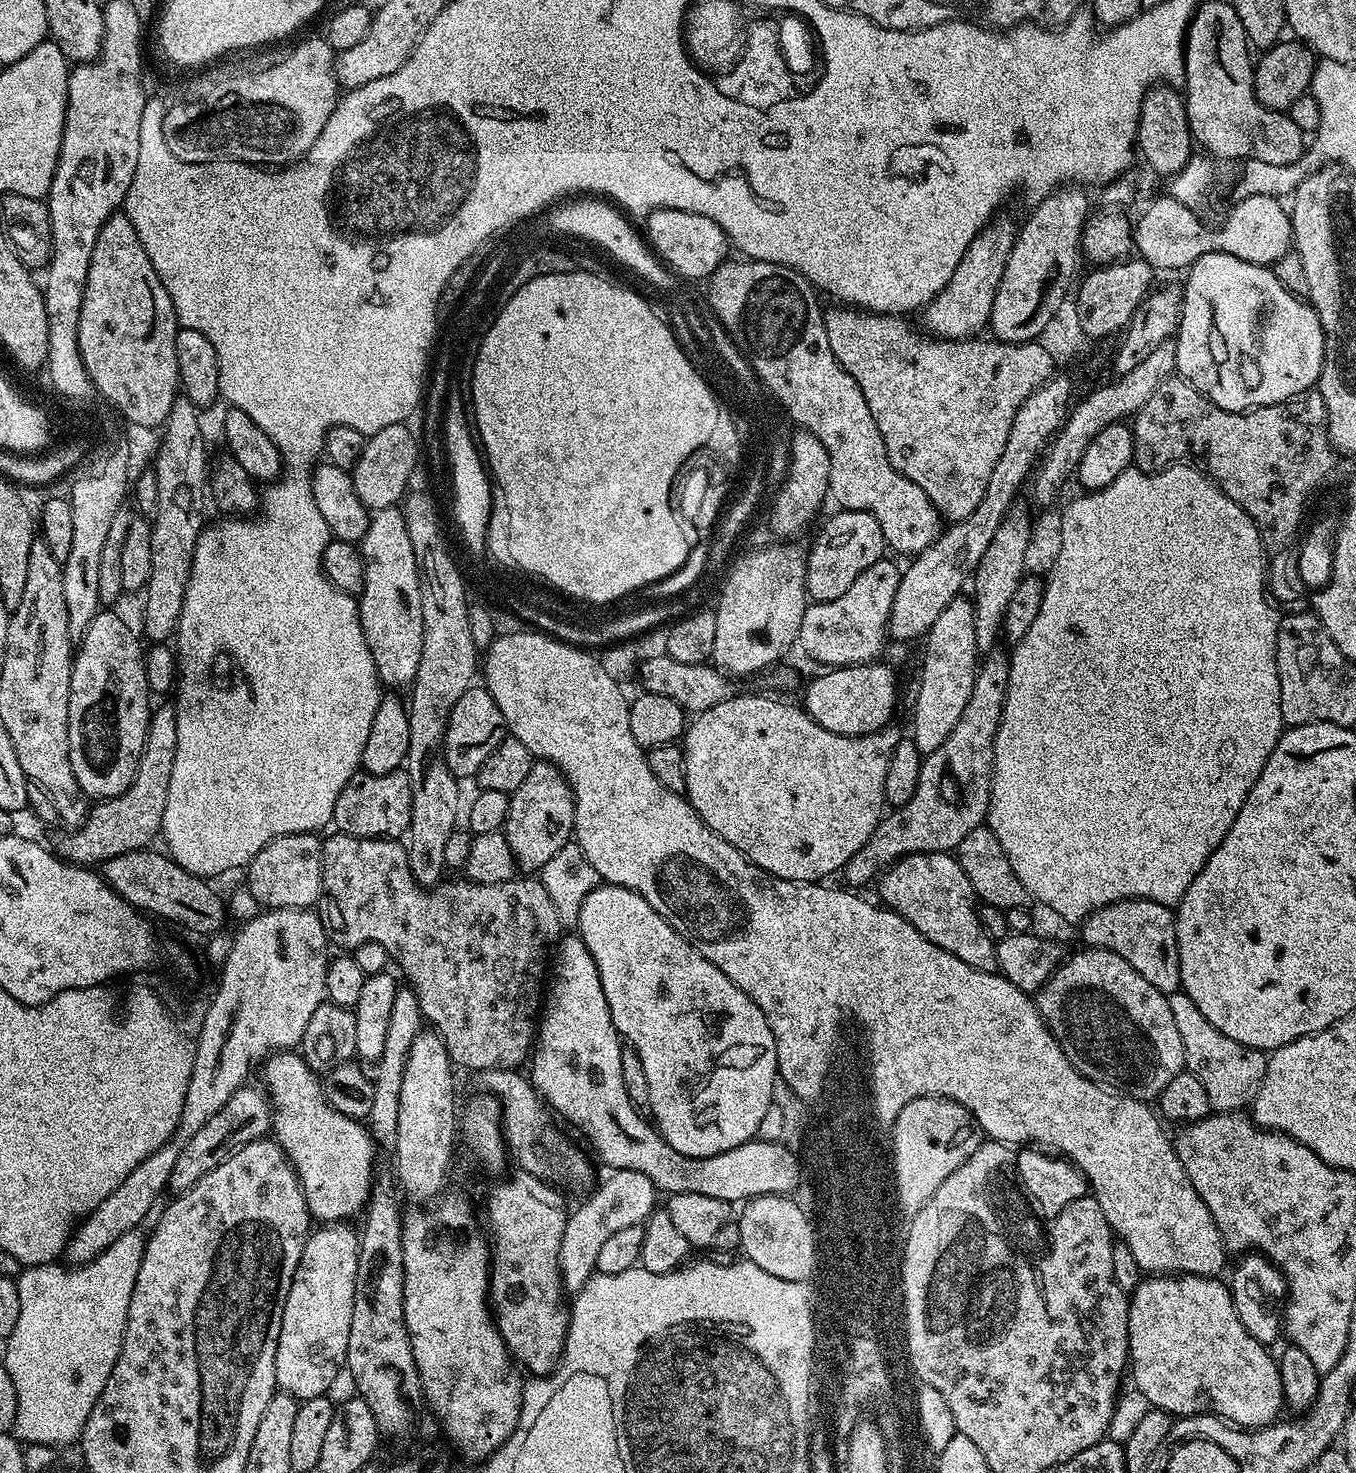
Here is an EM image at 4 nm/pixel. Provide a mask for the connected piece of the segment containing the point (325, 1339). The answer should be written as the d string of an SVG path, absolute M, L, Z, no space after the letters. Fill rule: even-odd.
M328 1222L309 1235L290 1282L290 1294L286 1294L276 1351L276 1386L279 1391L290 1393L297 1402L325 1395L329 1391L328 1387L335 1382L336 1375L342 1372L348 1358L350 1314L354 1314L354 1282L358 1274L360 1249L357 1229L348 1227L352 1226L344 1222Z

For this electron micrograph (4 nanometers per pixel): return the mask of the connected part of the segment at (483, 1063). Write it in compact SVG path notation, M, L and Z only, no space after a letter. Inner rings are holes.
M339 831L333 835L329 840L323 841L320 853L322 886L324 887L320 921L324 923L329 941L335 947L337 944L340 947L337 949L340 950L354 950L366 942L378 942L378 946L382 946L382 950L388 952L394 964L397 964L404 971L405 978L409 980L405 981L418 998L425 1021L430 1025L431 1031L440 1035L440 1041L446 1046L448 1057L452 1059L452 1063L457 1069L473 1068L473 1073L476 1074L490 1070L506 1070L507 1068L519 1069L520 1063L523 1060L525 1063L529 1059L534 1047L538 1031L538 1017L542 1012L542 989L546 984L546 969L550 964L550 949L562 936L562 925L558 918L558 912L555 910L543 882L539 878L513 878L506 882L476 884L467 878L461 878L461 880L445 879L435 888L425 890L417 884L408 865L407 847L399 839L352 837Z

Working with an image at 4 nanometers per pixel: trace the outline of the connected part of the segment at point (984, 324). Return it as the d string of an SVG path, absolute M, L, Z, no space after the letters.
M999 216L989 220L974 242L970 242L950 282L946 282L944 289L923 309L923 327L931 335L942 340L970 340L988 328L990 306L994 306L994 294L998 294L998 282L1002 282L1002 270L1006 270L1006 258L1010 258L1018 231L1017 221Z

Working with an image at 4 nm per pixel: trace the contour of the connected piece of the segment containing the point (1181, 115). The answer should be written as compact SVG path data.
M1163 82L1153 84L1148 89L1148 93L1144 95L1140 111L1140 125L1136 131L1136 144L1139 155L1141 152L1145 162L1164 178L1175 176L1194 155L1194 141L1184 98L1173 85Z

